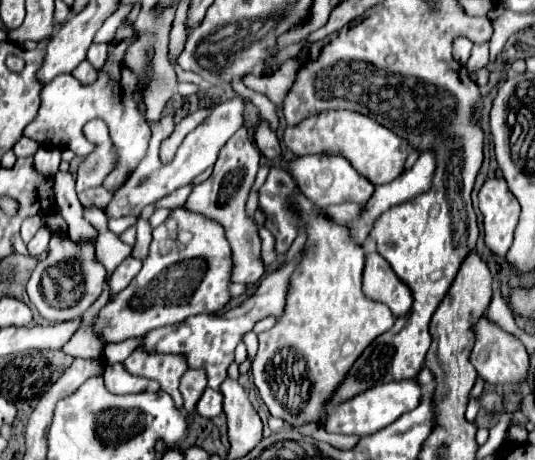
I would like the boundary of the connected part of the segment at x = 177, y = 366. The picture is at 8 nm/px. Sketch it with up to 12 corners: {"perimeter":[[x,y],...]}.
{"perimeter":[[131,354],[123,366],[161,384],[183,408],[179,378],[187,362],[179,356]]}

